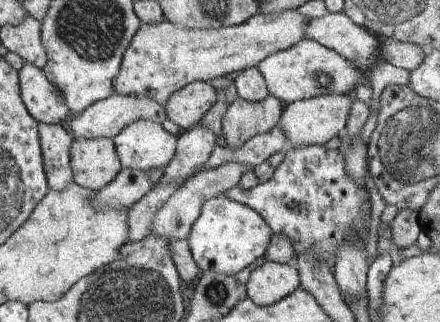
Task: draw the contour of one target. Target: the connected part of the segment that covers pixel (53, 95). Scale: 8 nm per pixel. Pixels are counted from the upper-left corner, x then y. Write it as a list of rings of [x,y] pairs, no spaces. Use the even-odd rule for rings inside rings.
[[[23,64],[20,69],[20,84],[23,87],[27,111],[41,123],[62,123],[71,112],[55,83],[44,69],[38,68],[35,64]]]

